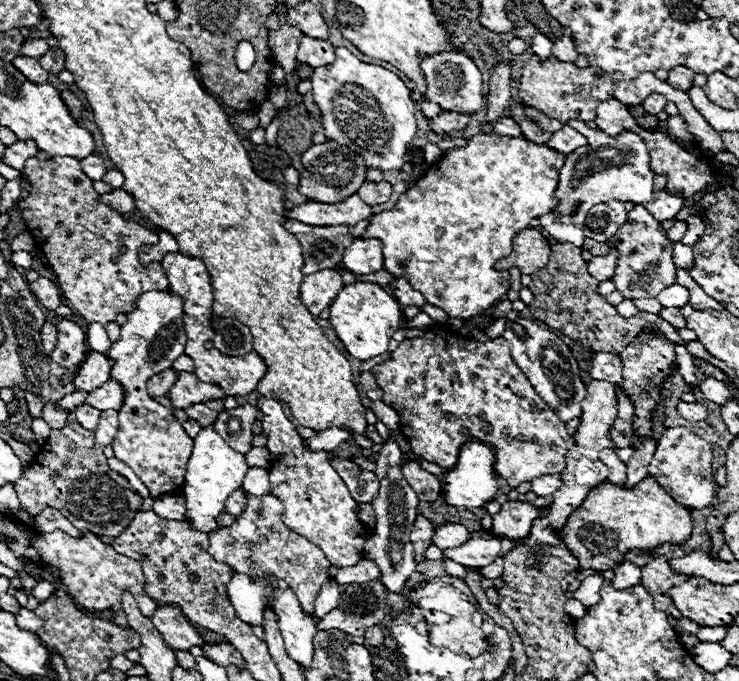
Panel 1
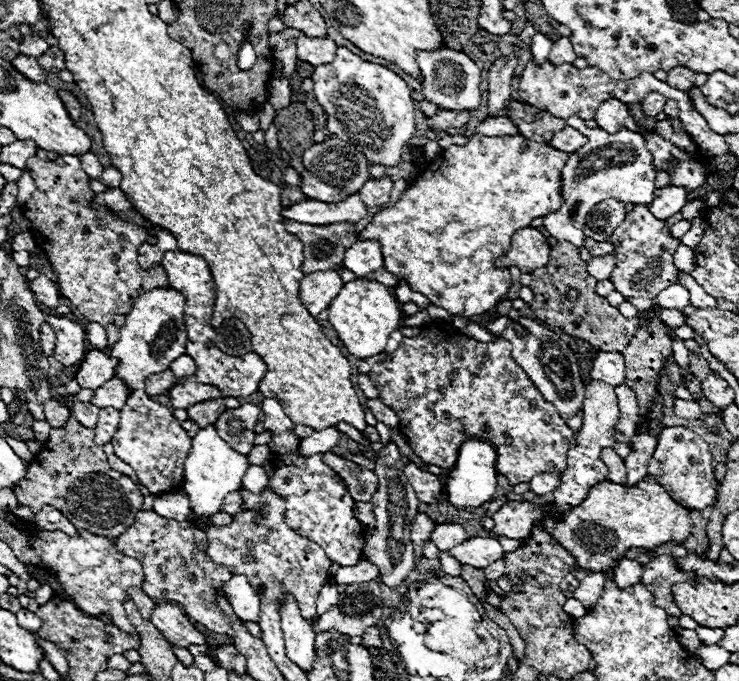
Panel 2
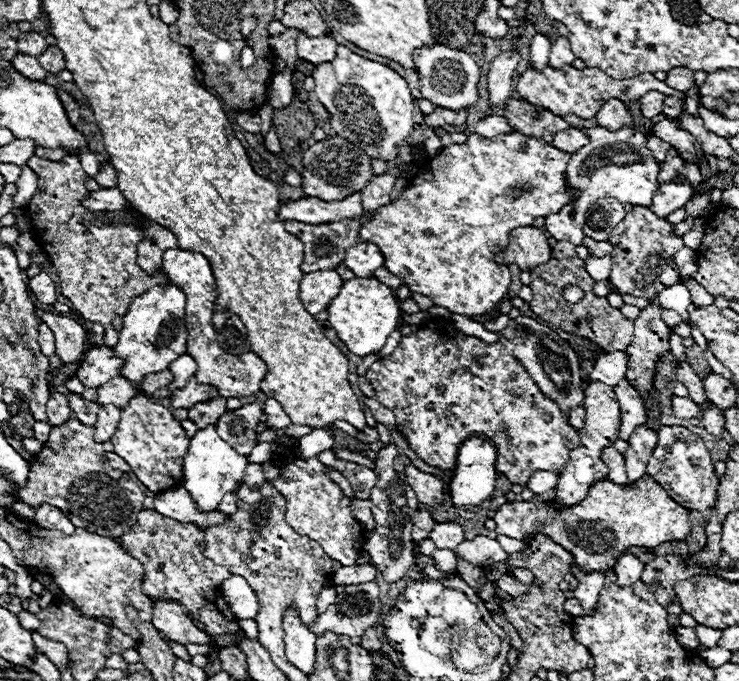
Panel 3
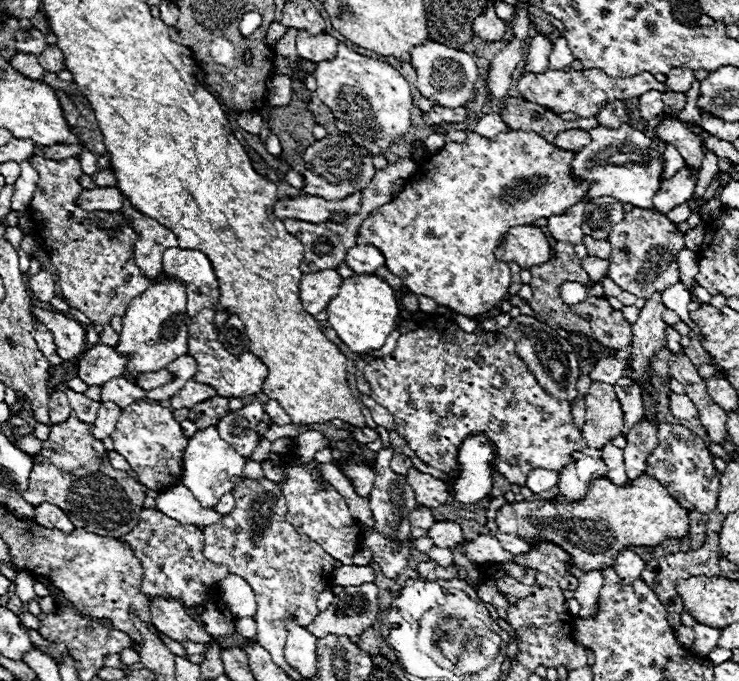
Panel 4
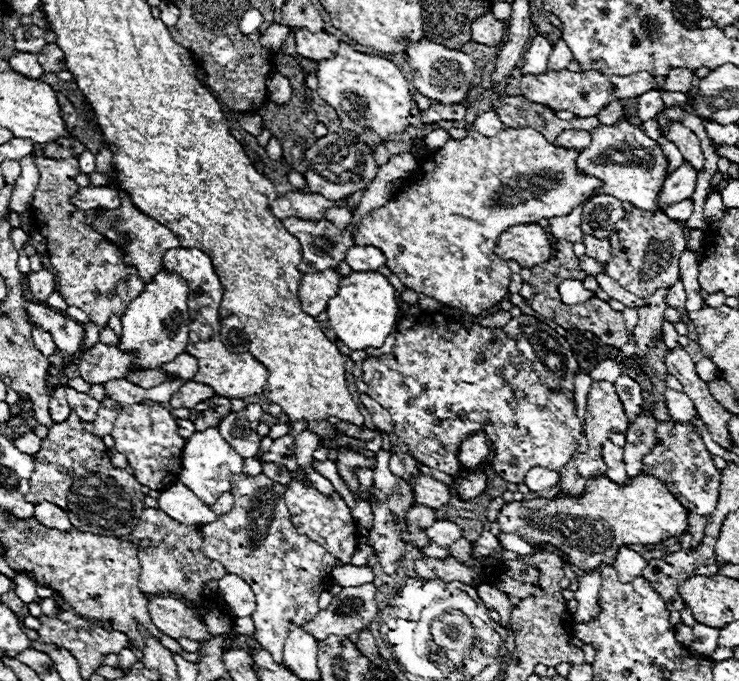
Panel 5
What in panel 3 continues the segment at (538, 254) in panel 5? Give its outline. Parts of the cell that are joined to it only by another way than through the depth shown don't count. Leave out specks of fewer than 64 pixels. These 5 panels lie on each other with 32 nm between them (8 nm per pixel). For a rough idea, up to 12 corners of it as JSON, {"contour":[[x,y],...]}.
{"contour":[[514,228],[498,264],[532,270],[550,260],[540,228]]}

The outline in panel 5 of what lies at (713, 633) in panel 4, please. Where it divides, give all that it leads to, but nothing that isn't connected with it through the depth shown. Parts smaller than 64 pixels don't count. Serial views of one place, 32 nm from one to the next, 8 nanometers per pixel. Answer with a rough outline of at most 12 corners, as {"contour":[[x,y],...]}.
{"contour":[[696,622],[688,652],[710,656],[718,647],[718,628]]}

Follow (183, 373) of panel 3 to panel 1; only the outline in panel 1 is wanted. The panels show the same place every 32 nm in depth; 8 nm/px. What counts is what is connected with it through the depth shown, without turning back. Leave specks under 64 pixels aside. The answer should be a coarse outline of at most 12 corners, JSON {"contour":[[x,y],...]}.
{"contour":[[184,354],[174,360],[172,370],[194,372],[194,362]]}

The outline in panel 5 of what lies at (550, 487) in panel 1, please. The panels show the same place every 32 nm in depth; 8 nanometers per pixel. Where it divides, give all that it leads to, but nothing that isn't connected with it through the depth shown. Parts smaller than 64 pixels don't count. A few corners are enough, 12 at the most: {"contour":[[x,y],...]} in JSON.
{"contour":[[530,468],[524,484],[530,490],[548,490],[560,482],[560,474],[552,470]]}

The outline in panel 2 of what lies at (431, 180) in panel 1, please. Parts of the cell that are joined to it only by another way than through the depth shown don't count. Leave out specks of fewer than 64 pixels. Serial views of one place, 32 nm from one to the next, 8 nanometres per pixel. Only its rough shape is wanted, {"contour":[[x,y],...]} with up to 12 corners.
{"contour":[[474,134],[360,240],[458,316],[510,288],[494,260],[556,212],[568,154]]}

